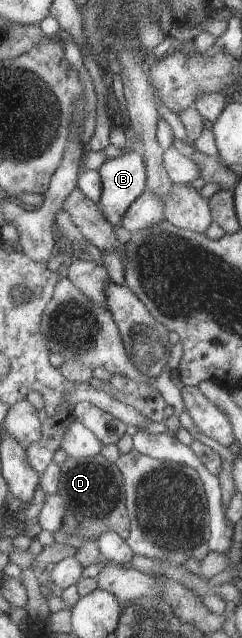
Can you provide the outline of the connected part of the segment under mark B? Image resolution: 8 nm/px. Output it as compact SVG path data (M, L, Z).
M125 149L115 158L106 159L97 171L101 179L101 194L97 205L102 215L111 225L120 226L123 213L127 207L146 190L146 168L141 153L132 149Z

